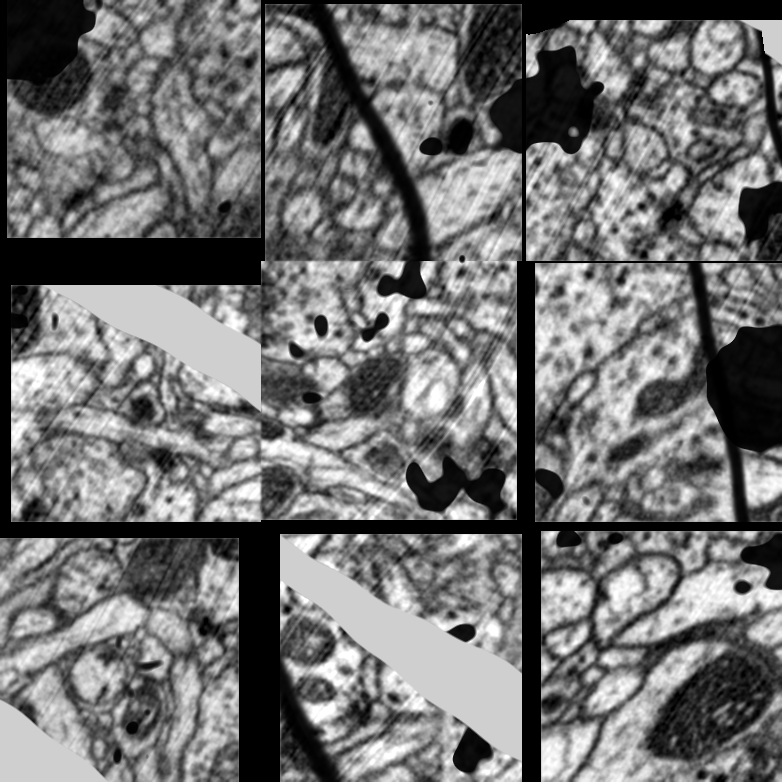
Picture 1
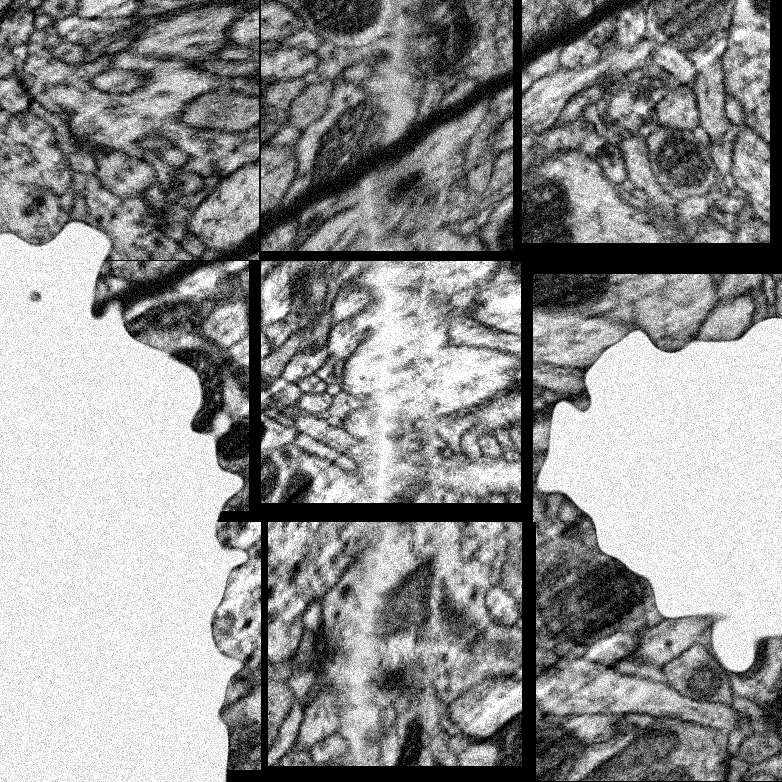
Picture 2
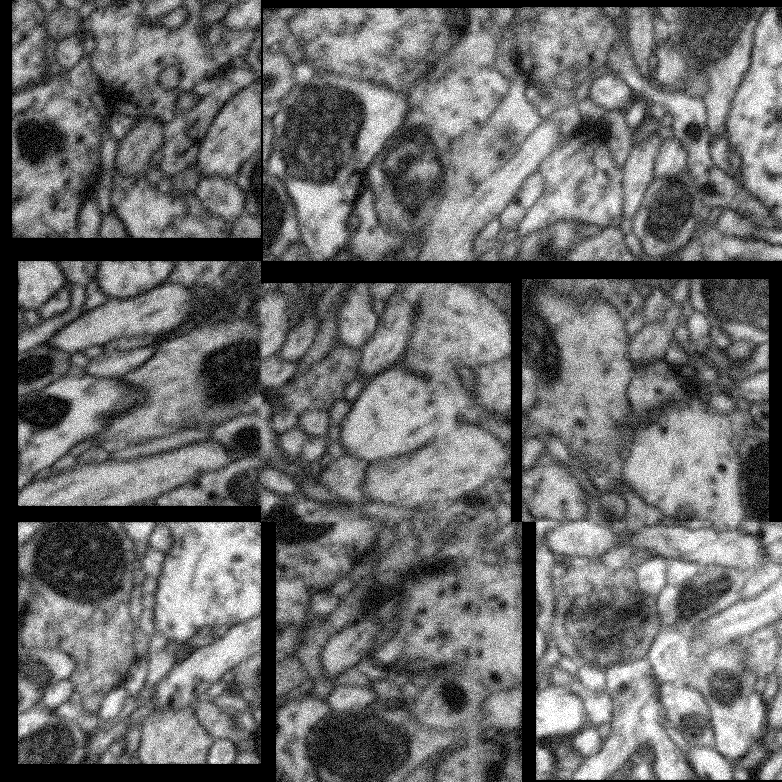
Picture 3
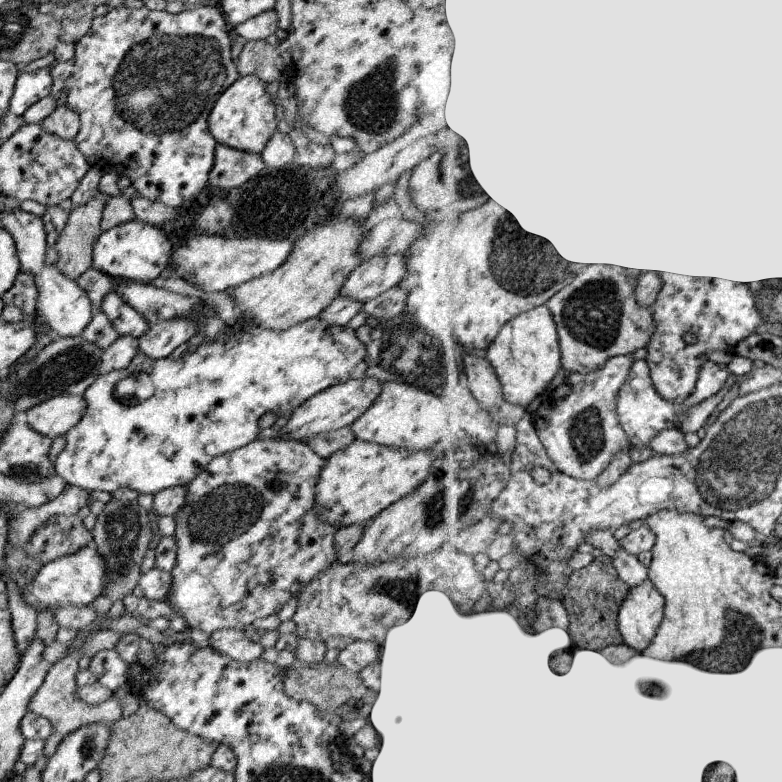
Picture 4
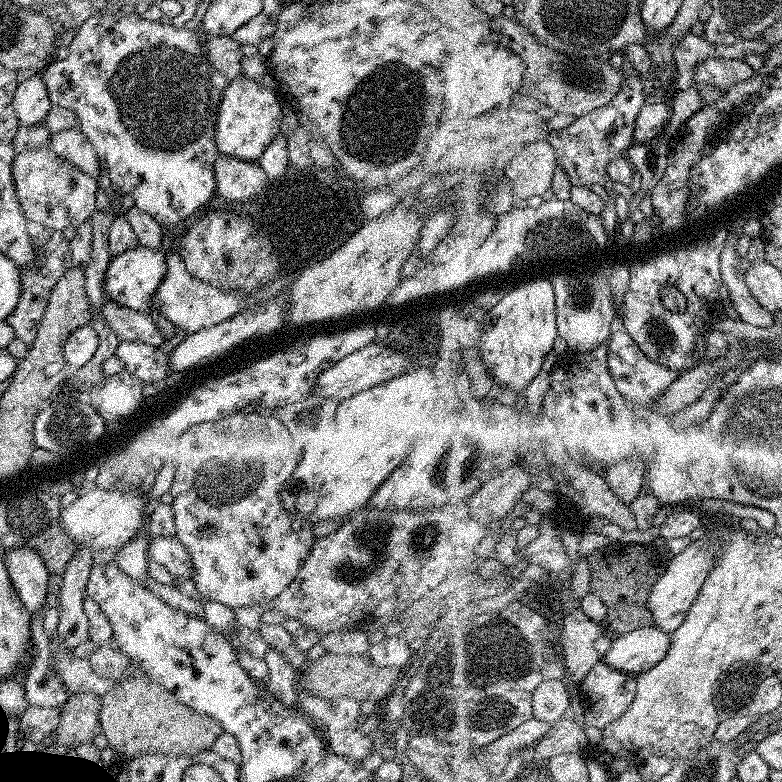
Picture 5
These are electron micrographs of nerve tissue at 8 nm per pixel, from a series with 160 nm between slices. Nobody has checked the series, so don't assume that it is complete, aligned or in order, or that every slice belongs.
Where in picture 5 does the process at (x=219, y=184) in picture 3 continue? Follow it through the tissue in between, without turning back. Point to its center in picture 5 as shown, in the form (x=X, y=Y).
(x=234, y=181)

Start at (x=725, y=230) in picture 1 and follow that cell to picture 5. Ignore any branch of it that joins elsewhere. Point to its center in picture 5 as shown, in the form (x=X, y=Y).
(x=248, y=115)

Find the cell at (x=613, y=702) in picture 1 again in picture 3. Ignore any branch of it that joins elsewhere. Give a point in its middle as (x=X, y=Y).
(x=115, y=364)

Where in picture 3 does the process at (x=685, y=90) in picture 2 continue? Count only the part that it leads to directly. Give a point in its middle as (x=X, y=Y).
(x=671, y=159)

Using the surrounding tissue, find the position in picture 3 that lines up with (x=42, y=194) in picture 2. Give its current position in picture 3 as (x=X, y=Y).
(x=70, y=160)

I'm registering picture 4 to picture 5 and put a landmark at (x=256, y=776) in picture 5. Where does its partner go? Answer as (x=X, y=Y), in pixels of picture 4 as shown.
(x=256, y=780)

